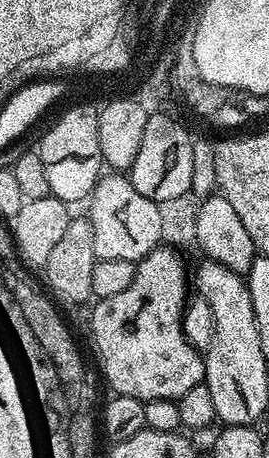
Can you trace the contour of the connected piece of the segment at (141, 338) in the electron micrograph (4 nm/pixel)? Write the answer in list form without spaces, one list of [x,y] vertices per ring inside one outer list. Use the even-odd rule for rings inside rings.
[[[161,246],[154,249],[143,260],[136,265],[136,274],[134,282],[122,290],[122,294],[114,294],[114,298],[106,298],[105,300],[96,300],[94,306],[96,309],[92,312],[92,340],[96,343],[96,356],[100,359],[100,368],[104,371],[104,376],[108,379],[111,390],[117,396],[133,396],[142,401],[149,400],[174,400],[179,401],[180,396],[184,396],[187,392],[198,389],[204,382],[204,356],[196,353],[196,348],[192,344],[188,344],[188,336],[184,333],[184,303],[188,300],[188,284],[190,288],[190,272],[184,269],[184,260],[172,248]]]

